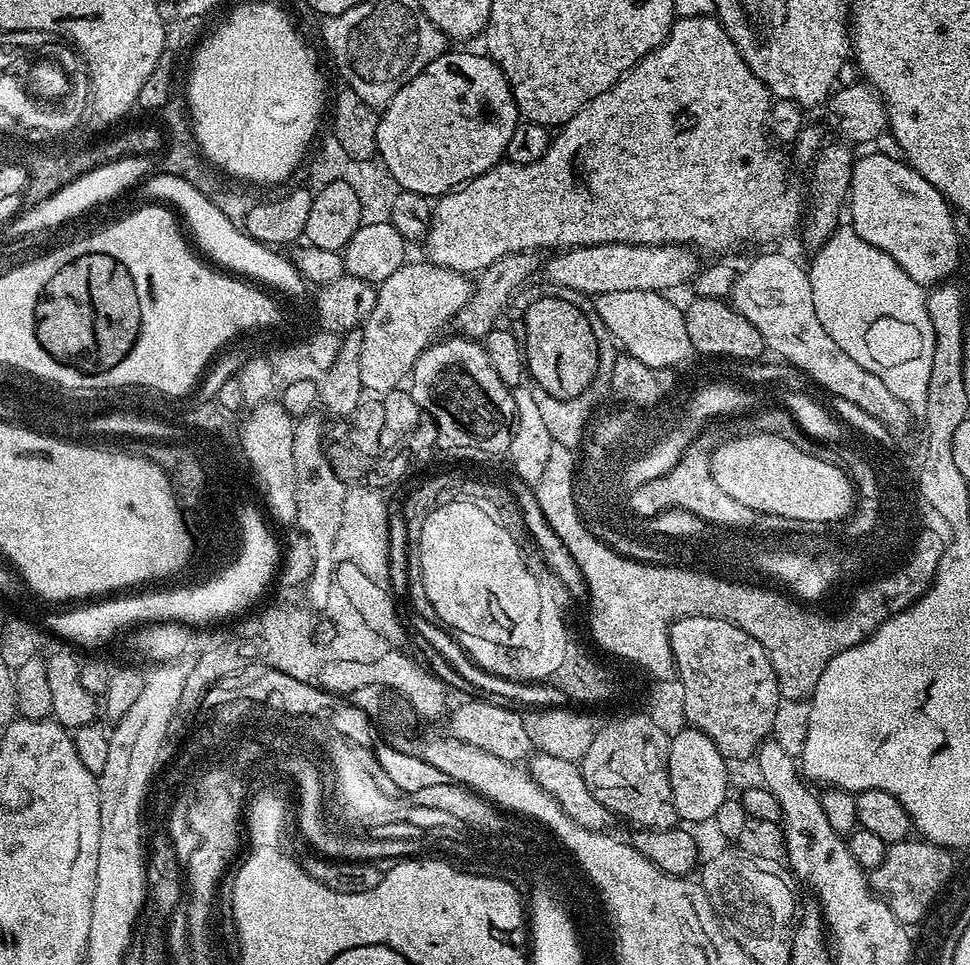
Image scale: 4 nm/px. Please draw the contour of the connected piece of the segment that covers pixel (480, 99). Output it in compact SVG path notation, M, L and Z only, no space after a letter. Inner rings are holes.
M449 50L441 54L438 58L434 58L434 62L430 62L425 68L414 78L410 78L410 82L406 82L398 90L398 94L394 94L394 98L389 104L384 105L379 113L376 132L376 153L381 164L390 175L394 178L394 182L398 182L400 189L413 191L414 194L425 196L427 198L439 198L445 192L453 191L465 184L469 180L478 178L482 174L486 174L491 168L496 167L505 159L508 147L510 146L510 134L514 134L517 124L521 123L522 113L516 106L516 99L508 85L506 74L502 74L502 70L492 61L487 54L480 56L476 52L455 52Z

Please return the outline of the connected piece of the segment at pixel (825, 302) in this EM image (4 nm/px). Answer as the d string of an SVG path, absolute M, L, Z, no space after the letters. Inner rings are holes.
M840 226L808 268L810 286L816 301L818 322L826 326L826 334L870 374L878 374L882 382L903 404L923 406L928 397L930 372L936 342L934 326L928 313L928 302L919 284L888 253L864 241L851 226Z

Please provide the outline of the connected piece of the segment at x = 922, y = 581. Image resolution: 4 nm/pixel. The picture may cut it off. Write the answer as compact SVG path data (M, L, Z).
M569 507L566 514L561 515L553 523L552 528L558 538L568 540L567 550L572 548L570 554L578 564L585 576L588 587L588 602L593 606L595 613L591 618L595 621L596 636L602 644L608 645L614 652L624 653L634 660L645 663L646 670L655 672L655 677L669 677L669 672L675 669L676 660L672 657L672 647L668 641L668 630L683 616L713 616L737 624L746 634L750 634L764 647L766 654L776 648L776 658L784 658L784 676L786 676L786 694L783 699L788 702L793 700L807 701L812 691L818 686L818 678L822 678L822 670L842 650L862 642L869 634L876 631L877 626L886 622L894 614L905 612L909 606L916 603L918 597L936 579L936 570L940 557L940 539L935 535L925 535L916 546L916 557L908 564L908 572L897 567L887 581L872 583L872 588L854 594L847 601L848 609L837 616L823 616L820 612L811 612L811 607L789 598L783 591L771 592L771 587L757 587L755 584L741 582L736 578L713 576L711 571L695 572L692 568L671 568L668 564L645 562L643 560L628 559L608 548L588 529L581 520L580 512L575 507Z

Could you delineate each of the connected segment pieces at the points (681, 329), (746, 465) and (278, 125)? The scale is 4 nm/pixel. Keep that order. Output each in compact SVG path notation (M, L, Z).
M618 290L595 297L596 312L600 320L612 331L627 355L633 356L646 366L675 369L676 364L694 356L690 334L686 334L683 311L668 301L667 295L642 290Z
M753 431L752 436L740 436L737 440L728 440L721 448L717 447L711 455L712 462L712 474L714 481L717 482L718 486L742 506L748 506L750 510L757 514L763 514L765 512L768 516L781 516L784 520L801 520L800 524L809 526L808 524L828 524L831 520L840 522L845 519L853 511L854 508L854 484L850 479L849 474L839 463L831 464L830 461L826 460L823 455L812 456L810 453L804 453L797 446L791 445L786 437L776 436L773 433L764 433Z
M250 2L236 7L197 48L186 93L194 139L204 158L233 179L274 184L297 171L314 142L326 86L315 54L291 20L272 4Z

